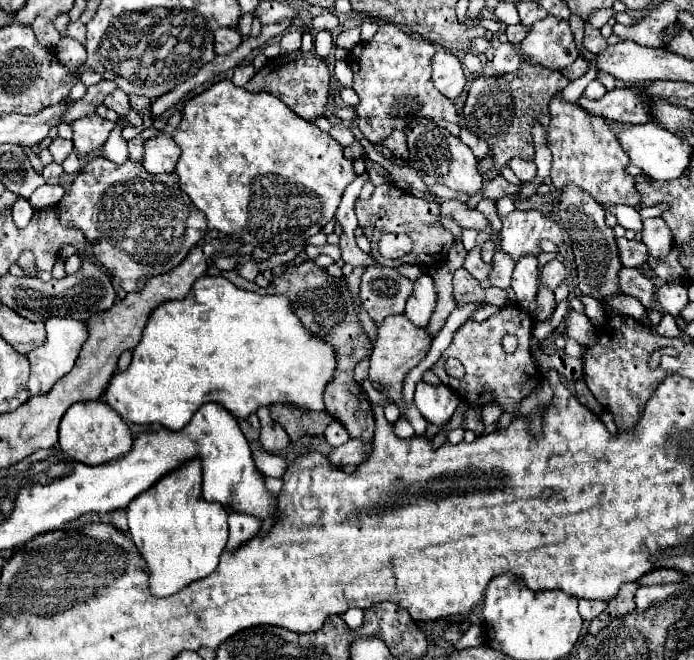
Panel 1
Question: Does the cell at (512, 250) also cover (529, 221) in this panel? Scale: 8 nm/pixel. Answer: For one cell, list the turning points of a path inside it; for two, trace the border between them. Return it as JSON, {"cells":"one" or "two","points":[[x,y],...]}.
{"cells":"one","points":[[518,235]]}

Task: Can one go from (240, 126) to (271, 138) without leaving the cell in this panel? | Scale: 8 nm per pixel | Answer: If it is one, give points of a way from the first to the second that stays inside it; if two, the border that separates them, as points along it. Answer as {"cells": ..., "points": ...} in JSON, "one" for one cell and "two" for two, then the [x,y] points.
{"cells":"one","points":[[264,127]]}

